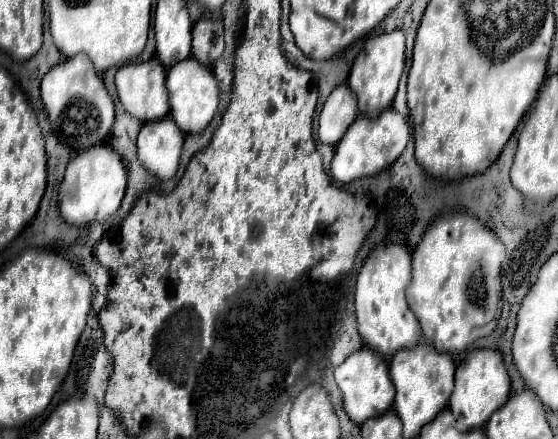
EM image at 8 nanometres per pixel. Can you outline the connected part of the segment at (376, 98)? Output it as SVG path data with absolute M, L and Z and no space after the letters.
M397 29L397 31L367 39L367 43L365 43L363 51L357 55L357 59L351 67L351 75L349 75L349 87L357 97L361 115L375 117L375 115L379 115L379 111L385 111L387 107L391 107L403 69L405 69L405 35L403 35L403 31Z

